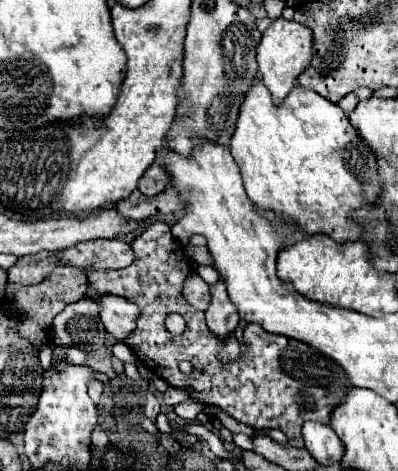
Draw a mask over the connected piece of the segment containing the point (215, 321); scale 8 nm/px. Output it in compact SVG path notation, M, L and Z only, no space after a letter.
M218 280L218 284L212 286L212 302L206 310L206 326L210 328L210 332L214 332L216 338L226 340L236 330L238 322L238 308L230 302L226 284Z

